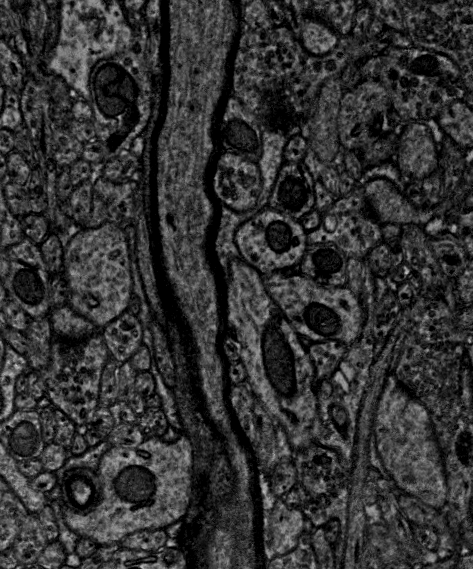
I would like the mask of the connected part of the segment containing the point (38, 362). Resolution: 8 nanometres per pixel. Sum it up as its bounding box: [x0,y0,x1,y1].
[24,316,54,371]

